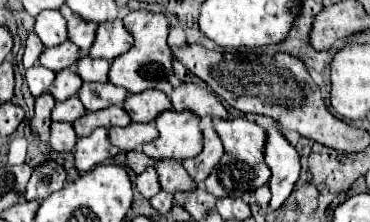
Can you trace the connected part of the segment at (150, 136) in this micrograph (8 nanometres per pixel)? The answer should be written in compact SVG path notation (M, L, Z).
M132 122L126 128L118 128L118 126L110 128L108 138L120 150L140 150L142 144L154 142L158 138L158 130L154 122L148 122L148 124Z

